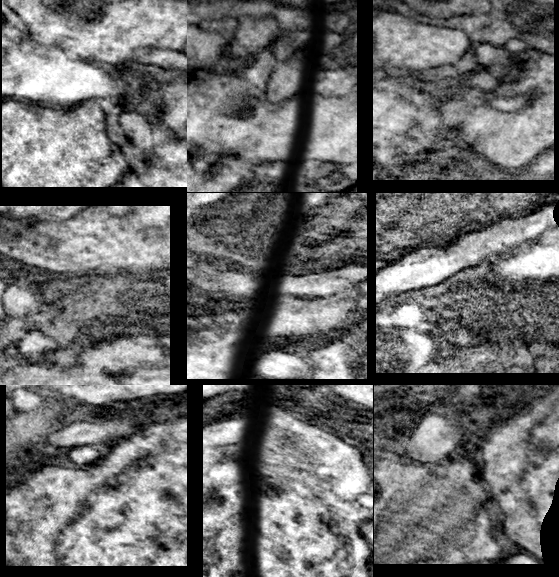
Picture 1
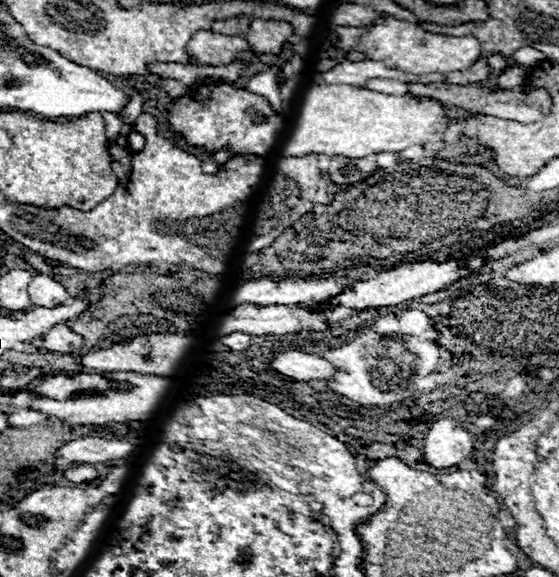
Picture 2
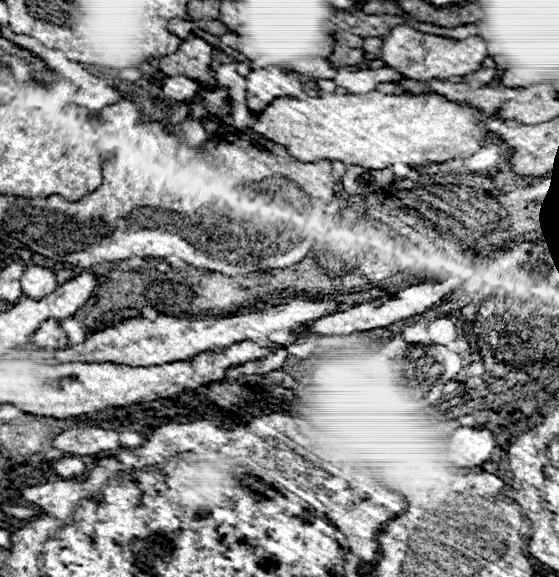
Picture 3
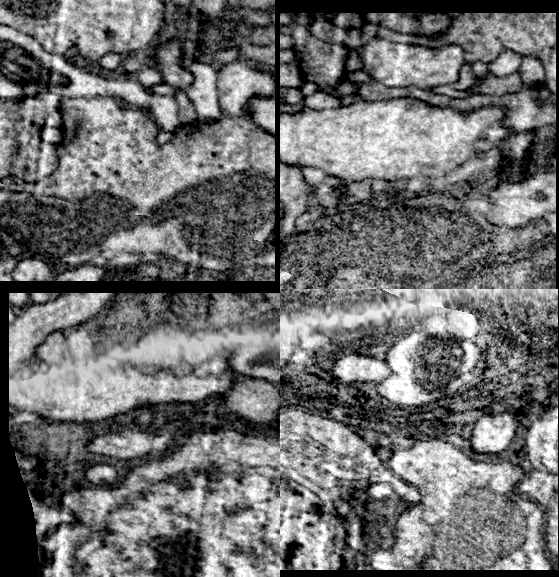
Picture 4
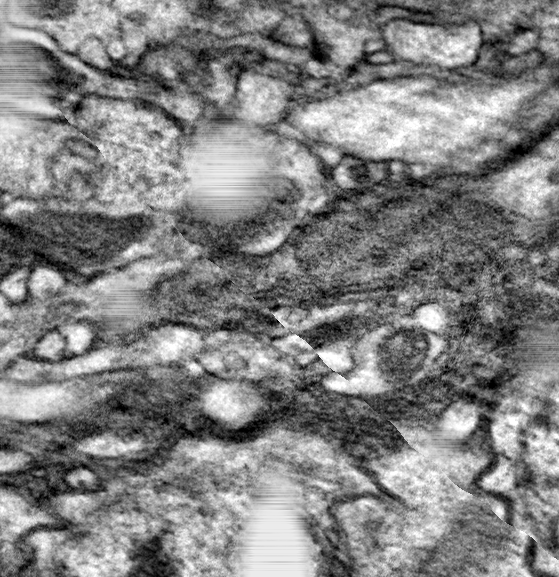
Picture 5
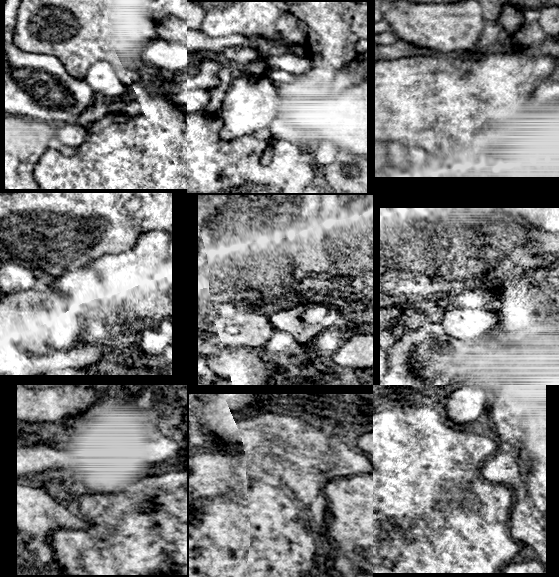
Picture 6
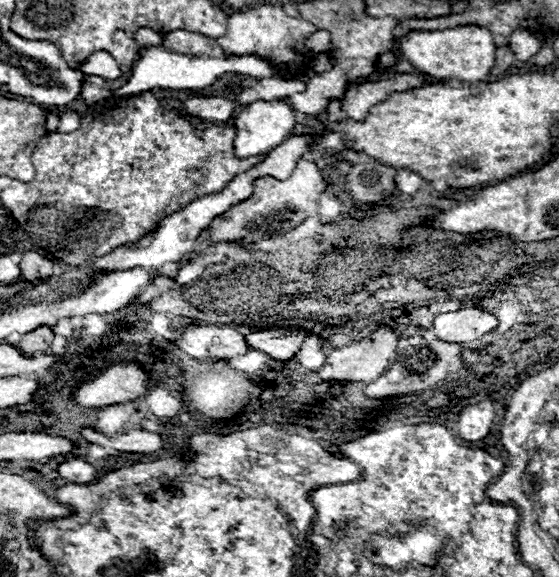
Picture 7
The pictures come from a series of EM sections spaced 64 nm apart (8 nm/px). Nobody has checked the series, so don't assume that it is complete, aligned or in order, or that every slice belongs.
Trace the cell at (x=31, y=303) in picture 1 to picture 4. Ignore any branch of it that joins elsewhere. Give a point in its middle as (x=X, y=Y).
(x=28, y=274)

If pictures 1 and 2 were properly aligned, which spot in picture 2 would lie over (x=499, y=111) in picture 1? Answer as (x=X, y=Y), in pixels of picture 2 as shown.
(x=509, y=119)

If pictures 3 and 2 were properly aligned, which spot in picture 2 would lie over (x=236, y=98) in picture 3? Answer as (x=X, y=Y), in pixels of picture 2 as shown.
(x=267, y=111)

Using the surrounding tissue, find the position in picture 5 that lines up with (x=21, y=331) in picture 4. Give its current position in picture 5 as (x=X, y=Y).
(x=20, y=328)

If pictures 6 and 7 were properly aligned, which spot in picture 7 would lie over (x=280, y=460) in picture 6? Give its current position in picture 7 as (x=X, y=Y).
(x=272, y=469)

